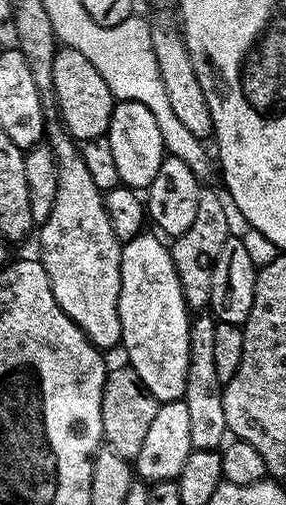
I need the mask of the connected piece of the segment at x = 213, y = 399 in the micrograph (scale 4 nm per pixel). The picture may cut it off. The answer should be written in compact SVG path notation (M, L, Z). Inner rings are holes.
M202 311L190 322L190 342L188 343L188 379L186 380L186 396L188 420L192 449L218 449L227 440L228 430L224 419L224 399L222 390L224 382L216 379L216 363L214 362L214 337L216 321L209 312Z

